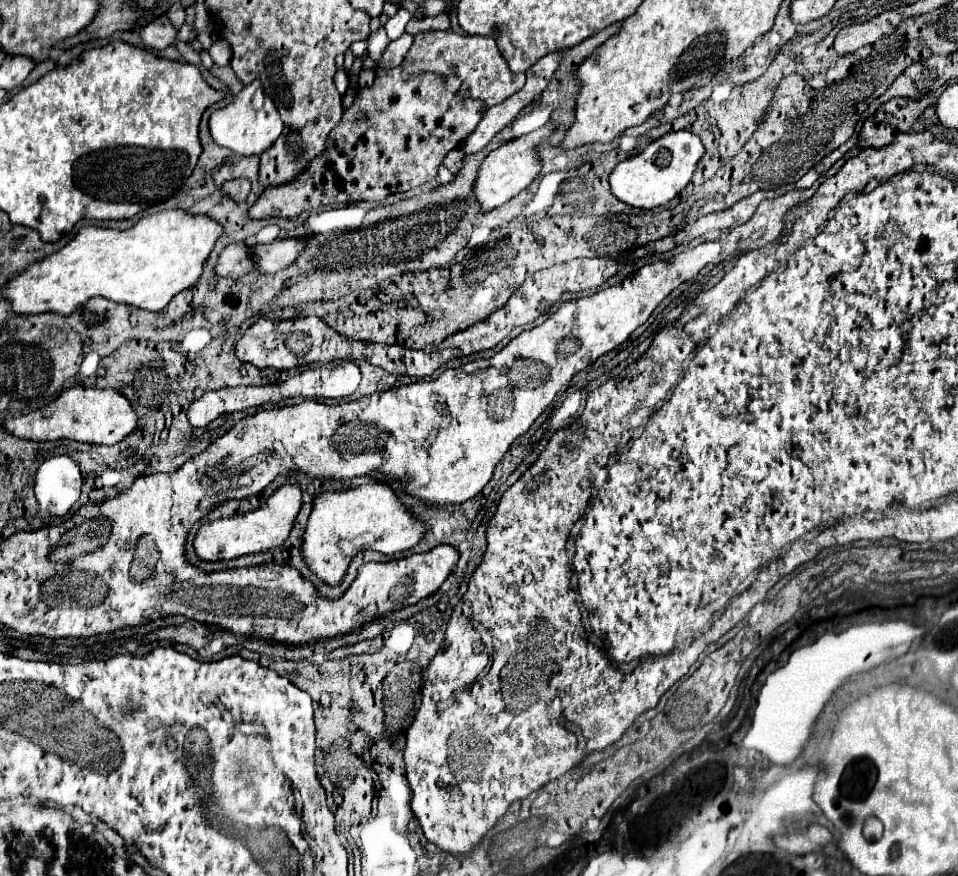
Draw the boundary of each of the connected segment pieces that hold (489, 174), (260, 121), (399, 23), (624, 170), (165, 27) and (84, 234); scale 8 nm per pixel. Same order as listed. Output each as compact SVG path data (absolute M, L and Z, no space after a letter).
M547 122L543 128L527 134L527 136L515 138L511 142L505 142L499 148L495 148L493 152L489 152L489 156L483 160L483 164L479 168L479 174L477 174L475 186L473 186L473 194L475 194L475 200L479 202L481 214L491 212L493 208L505 204L507 200L517 196L523 188L527 188L535 180L535 176L539 174L539 168L541 168L541 164L535 156L535 146L541 142L541 138L549 136L553 128L555 126Z
M253 82L249 86L245 86L237 100L233 100L231 104L227 104L225 108L219 108L211 114L209 118L209 130L211 136L217 144L221 144L223 148L229 148L241 156L259 156L263 154L267 148L273 146L273 142L279 138L279 134L283 132L283 120L273 104L273 100L267 98L267 104L263 110L253 110L251 106L251 98L255 94L255 90L261 88L259 82Z
M399 10L393 18L389 18L389 22L385 24L385 30L387 30L389 40L397 40L405 32L405 24L409 20L411 20L411 14L407 10Z
M679 130L679 132L669 132L655 142L651 142L643 152L637 156L621 162L615 166L615 170L609 176L611 192L625 204L635 206L635 208L655 208L661 204L671 202L693 178L693 172L697 170L699 160L703 158L705 148L699 140L699 136Z
M161 16L161 18L145 24L145 28L139 28L139 36L141 36L145 48L163 50L175 42L177 30L169 24L167 16Z
M163 210L153 216L145 216L127 230L107 230L99 226L87 226L81 228L77 236L59 252L27 266L21 274L7 278L7 282L1 286L1 296L9 300L13 314L55 312L61 316L69 316L93 296L105 296L107 300L121 302L133 308L159 312L169 304L169 300L175 294L179 294L185 288L191 288L197 282L197 278L203 272L203 262L209 256L221 232L223 230L215 220L203 214L191 216L185 214L183 210Z

